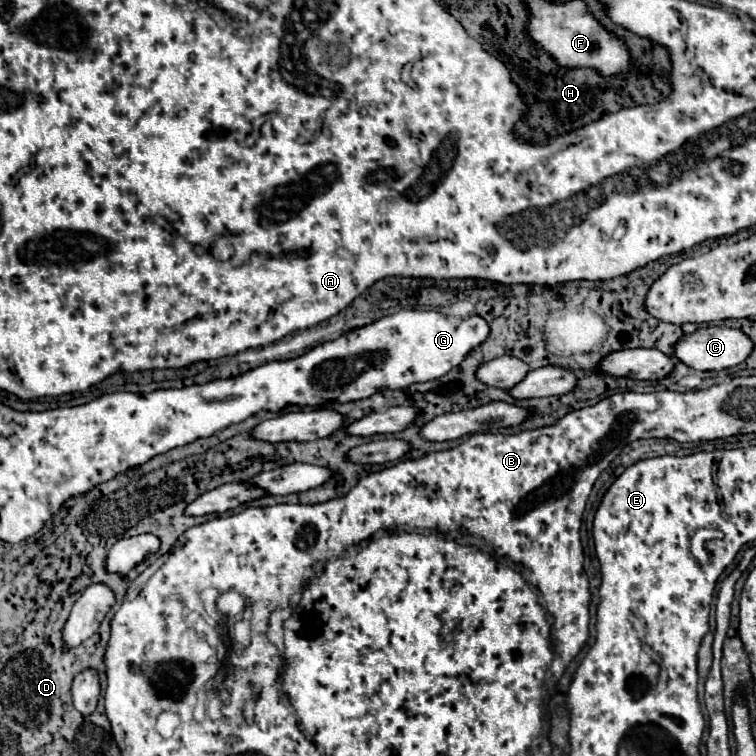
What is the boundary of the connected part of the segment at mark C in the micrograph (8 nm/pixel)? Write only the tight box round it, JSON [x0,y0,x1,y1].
[676,325,754,371]

